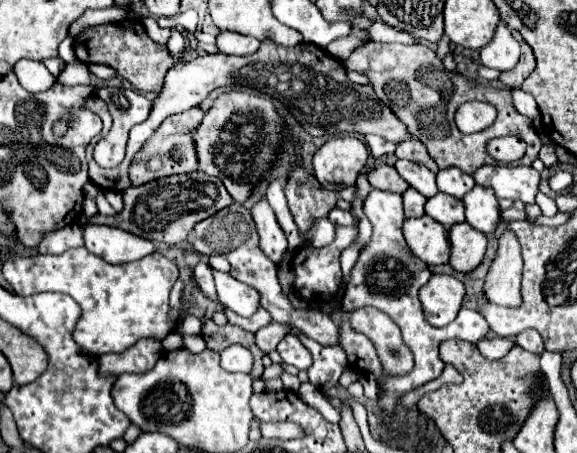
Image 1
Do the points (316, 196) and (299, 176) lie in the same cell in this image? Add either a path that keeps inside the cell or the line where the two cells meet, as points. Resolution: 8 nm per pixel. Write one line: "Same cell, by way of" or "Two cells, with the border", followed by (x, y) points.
Same cell, by way of (312, 185)

